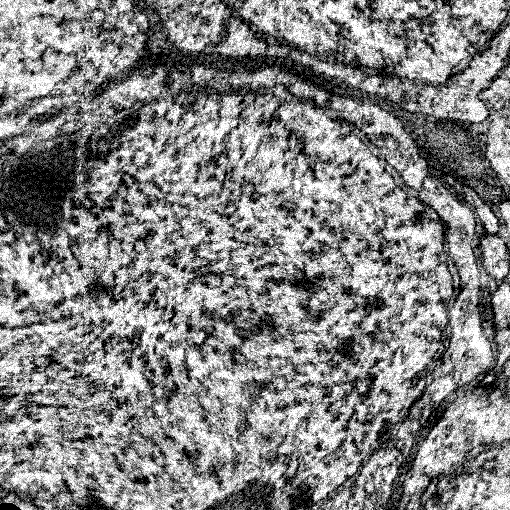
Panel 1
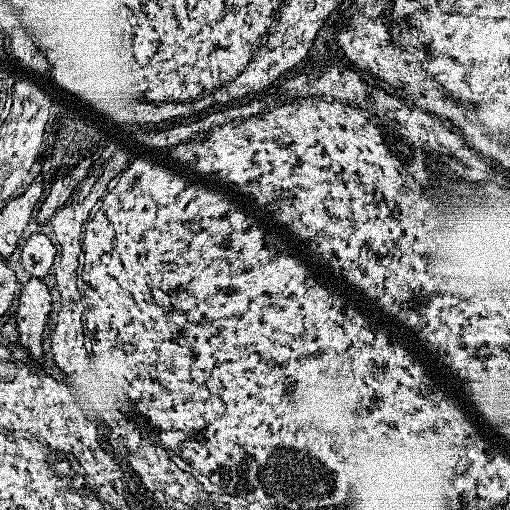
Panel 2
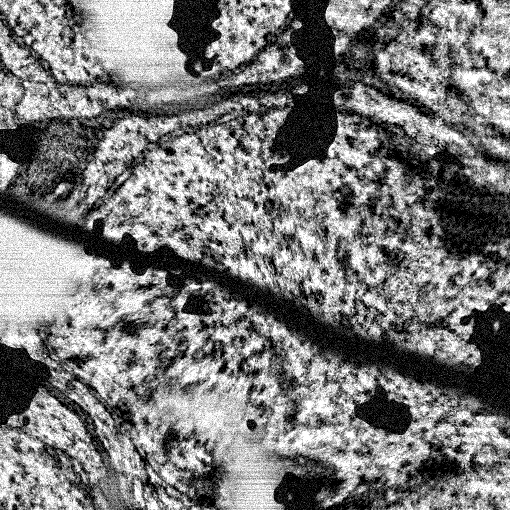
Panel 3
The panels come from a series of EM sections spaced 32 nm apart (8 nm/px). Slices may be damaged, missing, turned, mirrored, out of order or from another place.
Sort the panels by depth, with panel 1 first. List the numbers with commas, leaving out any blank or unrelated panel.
1, 3, 2

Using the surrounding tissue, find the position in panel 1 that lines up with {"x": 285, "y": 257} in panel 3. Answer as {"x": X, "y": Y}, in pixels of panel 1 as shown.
{"x": 213, "y": 238}

